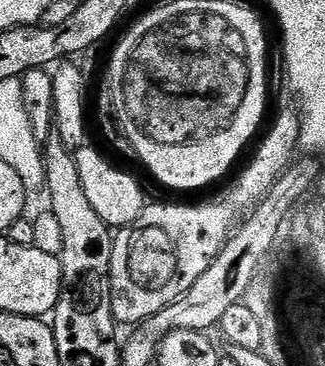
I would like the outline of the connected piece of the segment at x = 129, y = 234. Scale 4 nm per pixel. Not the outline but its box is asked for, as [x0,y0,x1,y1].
[110,108,302,327]

